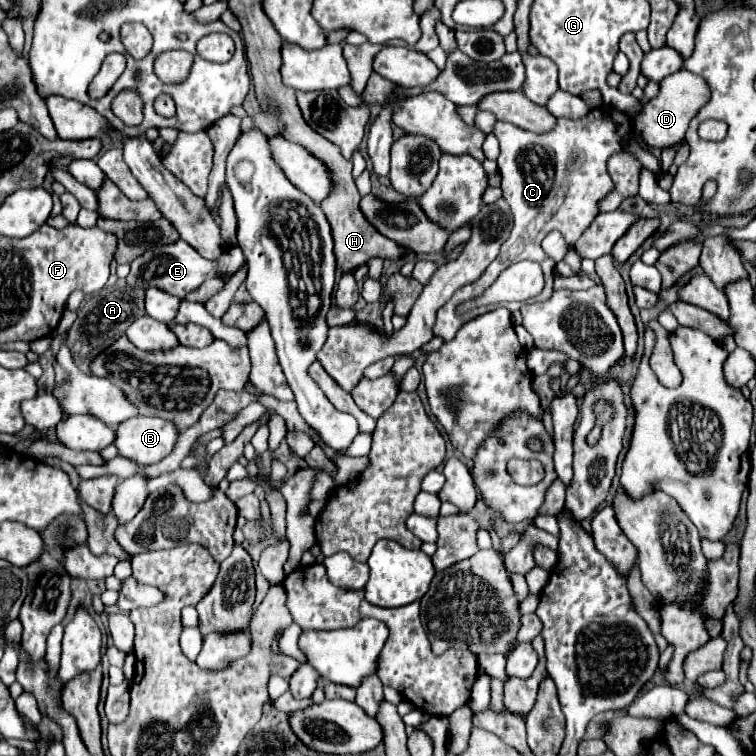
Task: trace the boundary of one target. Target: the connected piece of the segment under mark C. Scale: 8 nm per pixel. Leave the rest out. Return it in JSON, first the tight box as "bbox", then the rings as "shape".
{"bbox":[434,108,632,340],"shape":[[[594,108],[588,112],[586,122],[582,122],[582,118],[578,120],[556,118],[556,126],[542,134],[522,130],[506,122],[496,124],[496,138],[502,150],[498,156],[498,170],[502,176],[504,200],[510,204],[514,214],[514,228],[510,238],[504,242],[502,252],[484,270],[484,274],[476,282],[458,288],[454,296],[438,310],[438,318],[434,324],[436,336],[442,336],[444,340],[452,340],[452,336],[458,332],[458,328],[464,322],[484,312],[496,310],[498,306],[504,306],[504,302],[500,302],[492,306],[472,308],[466,314],[456,312],[460,304],[478,298],[498,278],[502,270],[506,270],[508,266],[520,260],[540,262],[546,278],[546,288],[542,290],[542,294],[528,302],[544,302],[552,296],[556,262],[542,250],[542,240],[552,230],[562,232],[566,242],[576,242],[584,234],[584,230],[598,216],[600,200],[608,196],[614,188],[614,182],[606,170],[606,162],[612,154],[622,152],[622,140],[630,132],[632,132],[630,116],[626,116],[616,108]]]}

